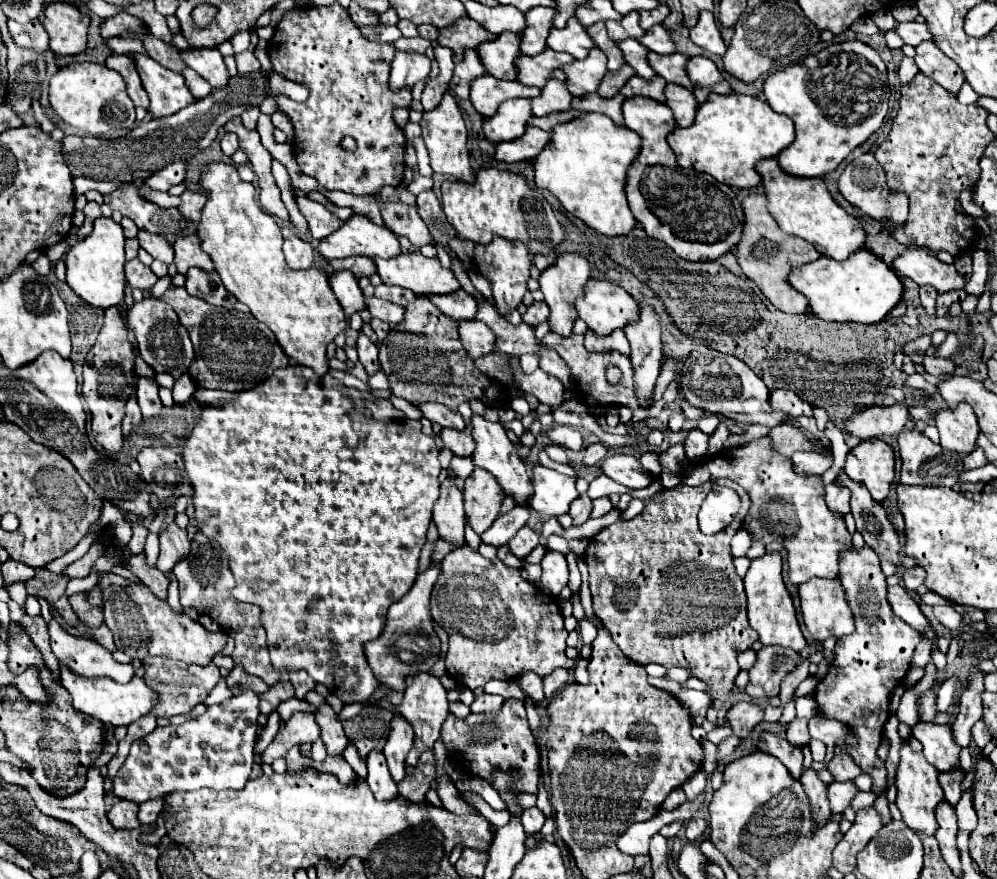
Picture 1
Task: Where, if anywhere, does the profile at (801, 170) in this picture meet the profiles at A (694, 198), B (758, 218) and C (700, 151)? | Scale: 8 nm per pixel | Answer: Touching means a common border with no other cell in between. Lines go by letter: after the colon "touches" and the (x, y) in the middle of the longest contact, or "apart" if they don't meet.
A: apart
B: apart
C: touches (785, 115)

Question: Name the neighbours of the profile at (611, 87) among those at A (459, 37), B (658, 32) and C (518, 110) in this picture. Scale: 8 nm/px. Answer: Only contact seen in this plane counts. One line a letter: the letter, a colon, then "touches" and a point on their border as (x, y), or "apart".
A: apart
B: apart
C: apart

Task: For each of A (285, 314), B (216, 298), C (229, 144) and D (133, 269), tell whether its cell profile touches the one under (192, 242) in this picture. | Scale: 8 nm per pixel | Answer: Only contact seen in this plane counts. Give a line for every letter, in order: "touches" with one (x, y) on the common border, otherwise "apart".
A: touches (204, 249)
B: touches (200, 268)
C: apart
D: apart

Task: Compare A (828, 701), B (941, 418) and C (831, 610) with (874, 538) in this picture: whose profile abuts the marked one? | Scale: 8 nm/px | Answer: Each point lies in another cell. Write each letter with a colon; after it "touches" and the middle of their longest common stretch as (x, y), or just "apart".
A: touches (879, 557)
B: apart
C: apart

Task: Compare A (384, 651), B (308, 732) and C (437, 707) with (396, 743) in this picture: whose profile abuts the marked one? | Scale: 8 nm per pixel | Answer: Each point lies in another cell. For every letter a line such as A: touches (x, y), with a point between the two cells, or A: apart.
A: apart
B: apart
C: touches (412, 728)

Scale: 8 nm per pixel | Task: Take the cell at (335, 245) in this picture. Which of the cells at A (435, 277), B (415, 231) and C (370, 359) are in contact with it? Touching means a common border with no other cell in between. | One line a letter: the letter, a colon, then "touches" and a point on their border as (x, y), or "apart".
A: touches (387, 258)
B: touches (390, 229)
C: apart

